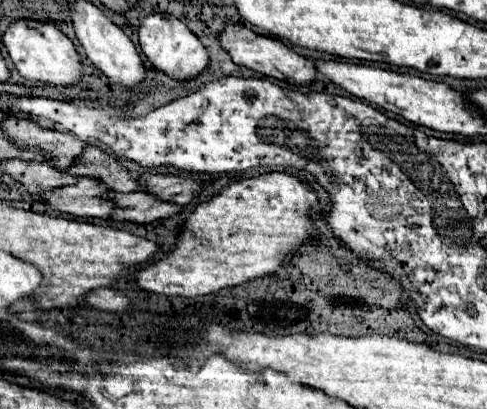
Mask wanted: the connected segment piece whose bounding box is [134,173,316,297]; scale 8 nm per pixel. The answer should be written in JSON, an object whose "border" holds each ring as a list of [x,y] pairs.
{"border":[[[264,173],[252,179],[240,179],[226,185],[212,199],[200,203],[190,217],[184,221],[184,229],[178,235],[174,249],[168,257],[162,257],[148,267],[134,273],[134,281],[142,291],[164,293],[164,295],[180,295],[180,297],[198,297],[210,295],[224,287],[234,287],[244,281],[264,277],[274,273],[284,259],[290,257],[304,241],[310,239],[312,221],[308,215],[308,207],[316,205],[316,195],[310,187],[298,181],[294,175],[286,173]]]}

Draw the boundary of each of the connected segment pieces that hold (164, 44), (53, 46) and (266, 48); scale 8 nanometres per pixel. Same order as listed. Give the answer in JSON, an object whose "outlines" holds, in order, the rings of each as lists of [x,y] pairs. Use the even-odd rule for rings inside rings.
{"outlines":[[[[162,13],[148,15],[138,29],[138,37],[140,37],[140,47],[142,47],[144,55],[148,57],[148,61],[158,71],[170,75],[176,81],[194,79],[210,63],[210,55],[208,55],[206,47],[200,43],[200,39],[182,21],[174,19],[172,15],[162,15]]],[[[14,21],[2,37],[10,59],[14,61],[18,73],[28,81],[38,81],[56,87],[72,87],[80,83],[82,63],[76,53],[74,43],[54,25],[54,23],[32,23]]],[[[228,25],[226,31],[220,33],[220,43],[222,43],[222,47],[226,47],[226,51],[230,53],[232,61],[236,65],[248,67],[248,69],[258,71],[266,77],[286,81],[290,85],[310,85],[316,79],[318,69],[310,59],[298,55],[294,49],[286,47],[282,41],[254,33],[252,29],[246,29],[246,27],[240,27],[240,25]]]]}

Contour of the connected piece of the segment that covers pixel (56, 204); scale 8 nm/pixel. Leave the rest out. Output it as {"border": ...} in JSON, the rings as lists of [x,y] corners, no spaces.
{"border":[[[80,177],[74,185],[42,191],[42,199],[48,207],[52,207],[58,213],[66,213],[72,217],[106,219],[112,207],[100,197],[102,193],[108,193],[108,189],[100,185],[96,179]]]}

